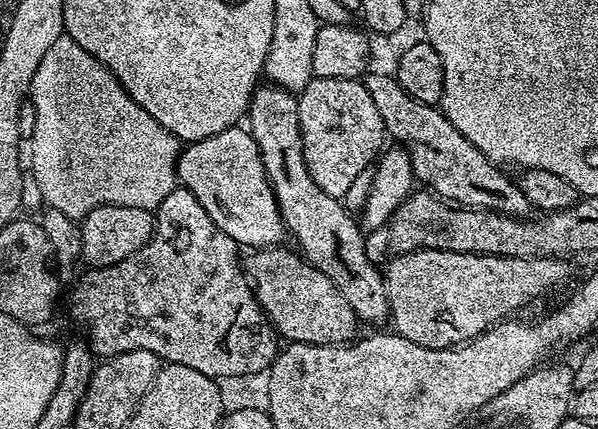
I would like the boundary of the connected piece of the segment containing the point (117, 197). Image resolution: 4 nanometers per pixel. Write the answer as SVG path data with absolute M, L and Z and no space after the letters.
M61 36L59 42L55 42L55 46L51 46L51 50L47 50L47 54L43 54L43 62L39 62L39 70L35 70L31 99L35 106L35 134L27 144L28 155L29 152L33 155L31 180L32 183L33 180L37 183L37 188L41 191L41 196L46 200L45 204L48 207L61 210L71 219L80 222L91 210L104 204L139 206L156 210L163 202L163 198L167 198L167 194L171 194L171 190L178 187L177 160L181 157L182 141L163 126L159 126L159 122L155 122L155 118L151 118L151 114L147 114L147 110L143 110L143 106L139 106L139 102L135 102L135 98L131 98L131 94L127 94L127 90L123 90L123 86L115 78L112 70L102 66L91 54L87 54L87 50L83 50L83 46L79 46L79 42L75 42L71 37Z

